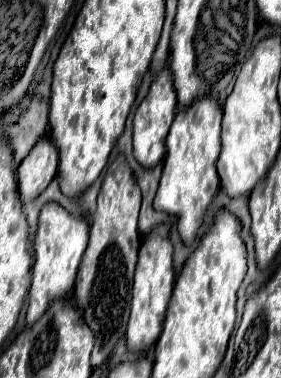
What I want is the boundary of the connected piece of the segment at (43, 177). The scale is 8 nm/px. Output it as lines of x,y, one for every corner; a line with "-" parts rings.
41,138
17,168
19,194
23,202
35,200
57,174
57,148
49,138

